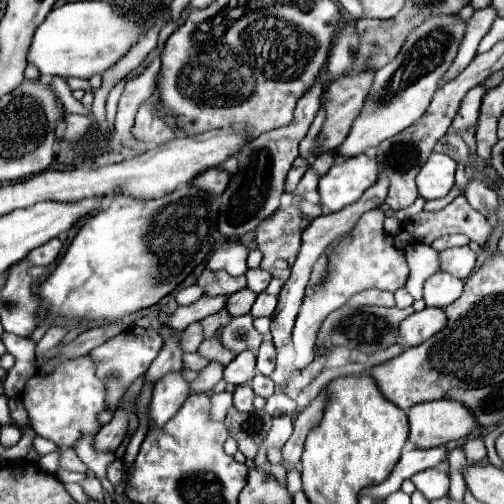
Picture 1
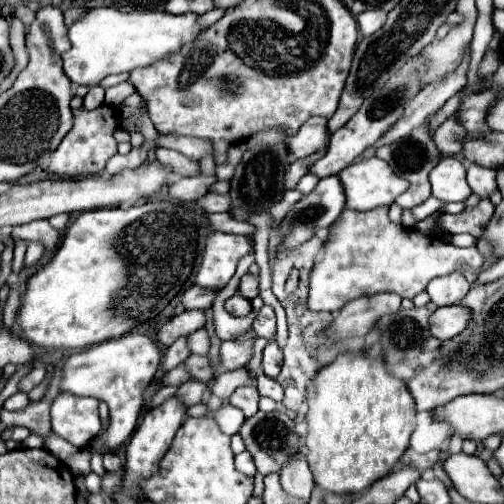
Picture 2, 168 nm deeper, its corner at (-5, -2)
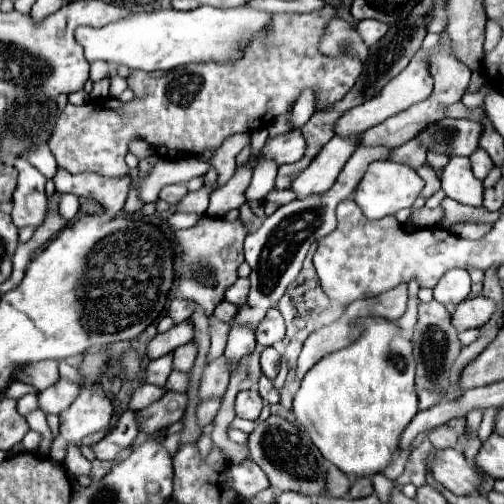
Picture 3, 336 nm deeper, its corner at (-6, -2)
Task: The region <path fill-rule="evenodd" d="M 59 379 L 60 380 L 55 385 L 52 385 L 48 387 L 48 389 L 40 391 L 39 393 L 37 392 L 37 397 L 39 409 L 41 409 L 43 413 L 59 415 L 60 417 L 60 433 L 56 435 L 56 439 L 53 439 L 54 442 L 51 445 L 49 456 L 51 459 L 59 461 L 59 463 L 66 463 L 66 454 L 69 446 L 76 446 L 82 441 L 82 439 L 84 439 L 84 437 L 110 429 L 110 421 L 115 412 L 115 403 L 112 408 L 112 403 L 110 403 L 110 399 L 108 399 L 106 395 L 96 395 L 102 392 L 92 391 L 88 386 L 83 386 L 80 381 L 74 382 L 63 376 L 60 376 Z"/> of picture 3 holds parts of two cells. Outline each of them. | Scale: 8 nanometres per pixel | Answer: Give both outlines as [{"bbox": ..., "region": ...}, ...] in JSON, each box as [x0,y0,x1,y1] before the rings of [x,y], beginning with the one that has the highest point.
[{"bbox":[37,376,82,415],"region":[[[60,376],[60,380],[48,389],[37,392],[39,409],[45,414],[59,415],[78,397],[82,384],[67,377]]]},{"bbox":[49,386,115,463],"region":[[[82,386],[75,401],[60,412],[60,433],[53,439],[49,451],[51,459],[66,463],[69,446],[76,446],[84,437],[110,429],[115,403],[112,408],[110,399],[106,395],[96,395],[99,393],[102,392]]]}]

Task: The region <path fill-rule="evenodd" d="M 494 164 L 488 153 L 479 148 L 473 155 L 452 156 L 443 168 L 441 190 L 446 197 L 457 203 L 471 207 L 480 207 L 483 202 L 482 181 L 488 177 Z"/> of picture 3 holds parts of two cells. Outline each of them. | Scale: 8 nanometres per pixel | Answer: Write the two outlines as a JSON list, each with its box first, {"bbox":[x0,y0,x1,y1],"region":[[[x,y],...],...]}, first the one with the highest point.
[{"bbox":[469,148,494,181],"region":[[[479,148],[477,151],[474,151],[473,155],[469,155],[469,159],[474,177],[480,181],[484,181],[494,167],[488,153],[484,149]]]},{"bbox":[439,157,486,208],"region":[[[450,157],[439,179],[441,190],[449,199],[475,208],[482,206],[486,189],[482,181],[474,177],[469,157]]]}]

